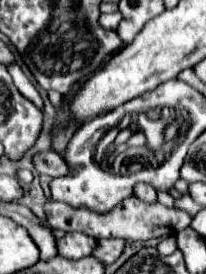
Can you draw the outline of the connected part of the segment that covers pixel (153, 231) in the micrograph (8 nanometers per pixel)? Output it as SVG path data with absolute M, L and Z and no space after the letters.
M130 197L126 201L122 201L122 205L114 207L110 213L90 213L90 209L74 209L66 203L54 203L54 201L48 201L44 205L44 211L46 211L46 219L48 219L48 225L52 229L62 229L62 231L82 231L94 239L114 239L114 237L120 237L120 239L126 239L126 241L152 241L152 239L160 239L164 235L170 235L170 233L178 233L182 231L184 227L190 225L190 215L186 211L180 211L176 207L168 209L160 203L154 203L154 205L146 205L144 201L140 201L138 197Z

